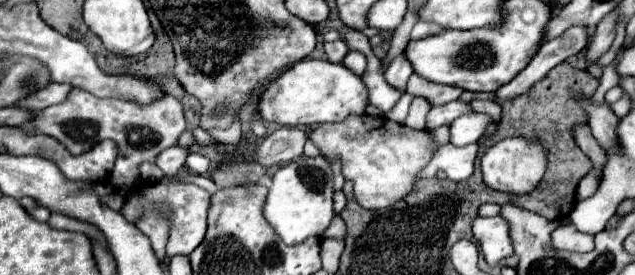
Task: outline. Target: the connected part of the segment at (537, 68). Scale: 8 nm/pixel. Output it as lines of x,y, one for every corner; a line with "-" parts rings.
569,28
559,38
547,42
541,46
541,50
533,56
533,60
523,68
509,84
501,86
495,92
495,100
507,100
515,98
523,92
527,92
535,82
539,82
551,68
565,62
569,56
579,54
587,46
587,30
585,28

